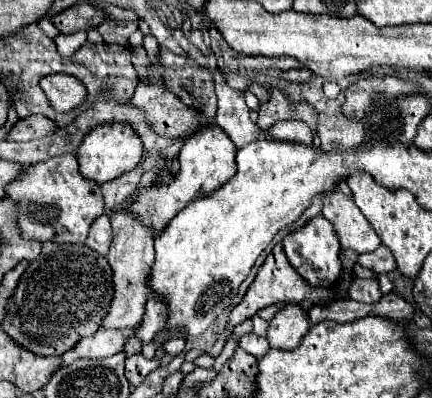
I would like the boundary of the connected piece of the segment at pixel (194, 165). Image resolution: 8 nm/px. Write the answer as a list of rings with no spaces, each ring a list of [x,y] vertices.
[[[209,123],[207,127],[199,129],[193,137],[187,137],[181,151],[179,151],[179,163],[181,163],[181,169],[179,169],[179,175],[175,175],[175,179],[167,185],[167,187],[149,187],[147,191],[143,191],[135,203],[129,205],[131,211],[135,211],[141,221],[145,221],[145,225],[149,225],[155,233],[155,237],[161,233],[161,229],[165,229],[165,223],[169,223],[171,217],[175,217],[173,213],[179,213],[189,201],[205,195],[205,193],[211,193],[215,189],[219,189],[225,181],[229,181],[235,171],[237,171],[237,165],[235,165],[235,145],[233,141],[229,141],[229,135],[227,133],[221,133],[221,129],[217,129],[217,125]]]

